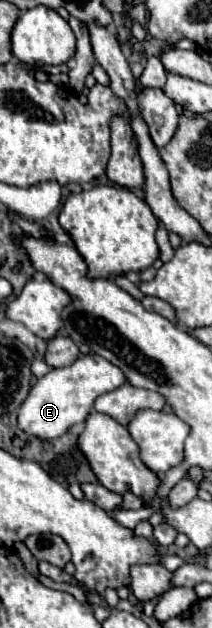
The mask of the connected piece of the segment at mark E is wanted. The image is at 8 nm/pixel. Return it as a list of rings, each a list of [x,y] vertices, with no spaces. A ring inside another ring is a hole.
[[[80,355],[74,363],[52,369],[36,381],[28,399],[22,403],[18,411],[18,427],[40,439],[56,439],[64,435],[72,425],[86,421],[98,395],[114,391],[124,383],[126,375],[122,373],[122,369],[112,365],[102,355]]]

